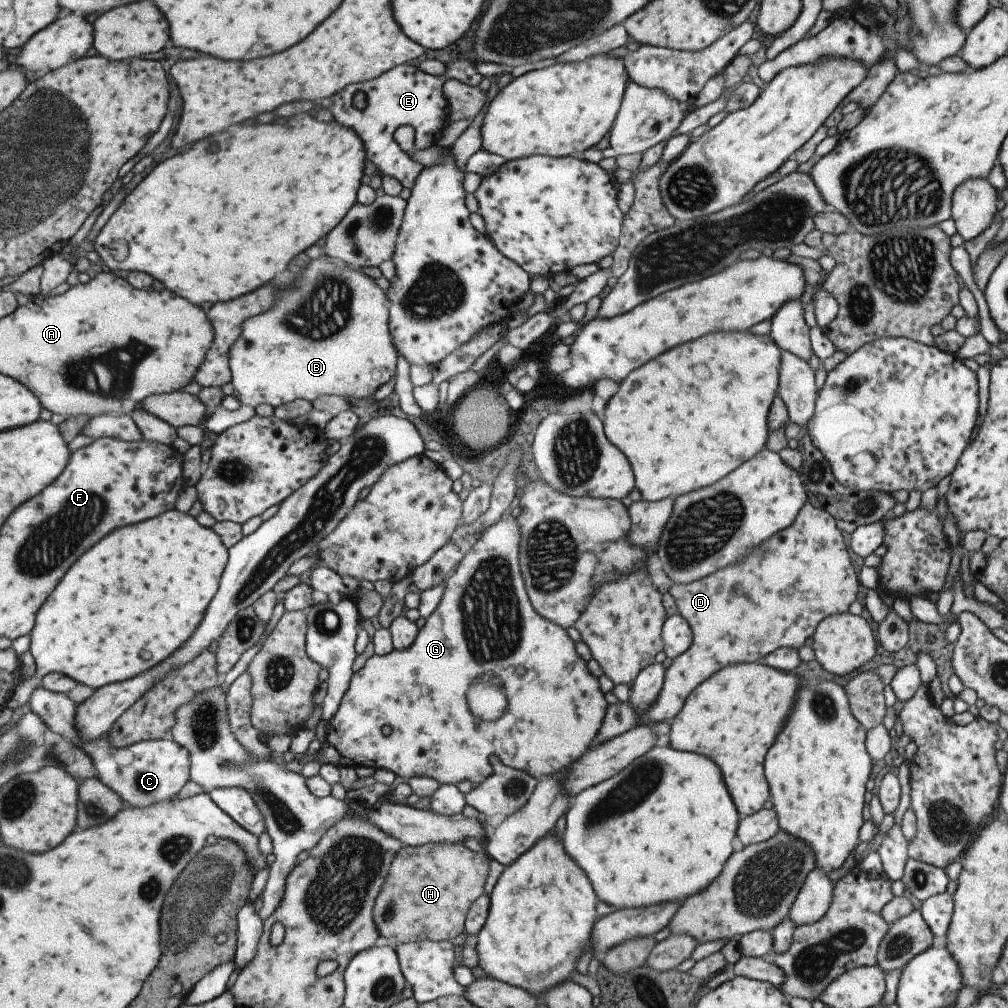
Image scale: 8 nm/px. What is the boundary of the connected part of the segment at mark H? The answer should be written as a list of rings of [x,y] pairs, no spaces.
[[[427,843],[415,848],[401,846],[391,861],[387,876],[373,905],[373,922],[381,938],[393,948],[399,943],[422,940],[459,941],[464,932],[464,920],[471,906],[483,893],[483,882],[489,870],[490,858],[482,852],[471,852],[461,844]]]

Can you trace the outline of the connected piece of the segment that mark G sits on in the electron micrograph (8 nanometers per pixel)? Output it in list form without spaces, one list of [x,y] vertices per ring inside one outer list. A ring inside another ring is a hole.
[[[513,518],[499,519],[493,526],[489,526],[485,532],[481,533],[479,540],[459,560],[457,566],[445,579],[445,588],[437,608],[425,619],[425,623],[417,631],[411,646],[405,648],[405,650],[392,650],[389,654],[381,656],[372,655],[365,661],[362,668],[352,672],[347,690],[343,694],[335,714],[333,714],[330,721],[327,721],[325,740],[320,742],[320,748],[316,752],[316,754],[319,754],[321,763],[329,762],[329,764],[335,764],[337,767],[367,766],[367,768],[374,769],[386,768],[389,772],[393,772],[395,776],[405,778],[406,781],[408,778],[413,778],[413,776],[427,776],[436,780],[438,784],[454,785],[461,782],[461,780],[469,780],[473,784],[479,784],[492,773],[494,763],[527,772],[529,776],[539,780],[565,769],[567,764],[575,762],[587,748],[590,748],[592,740],[601,728],[603,716],[605,716],[607,704],[603,698],[604,694],[599,690],[597,678],[587,670],[585,660],[575,652],[574,642],[567,636],[565,629],[549,622],[549,620],[543,620],[529,606],[529,600],[527,600],[525,590],[523,590],[521,576],[519,576],[519,556],[517,556],[519,538],[521,538],[521,532],[519,532],[519,526],[515,524]],[[485,672],[491,672],[491,674],[495,674],[497,678],[503,680],[505,698],[509,700],[503,716],[493,720],[493,722],[483,722],[483,720],[477,722],[473,718],[473,714],[469,712],[469,706],[467,706],[467,700],[465,700],[465,690],[469,688],[473,680],[477,680]],[[383,726],[389,726],[389,734],[381,732]]]

